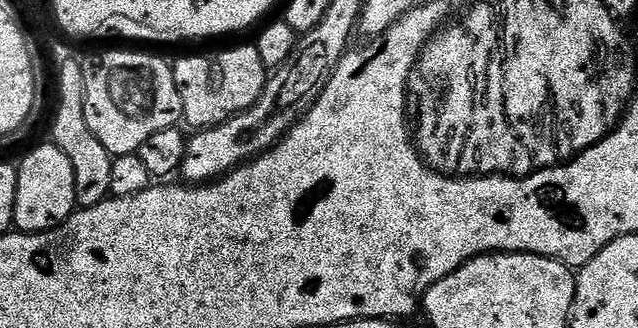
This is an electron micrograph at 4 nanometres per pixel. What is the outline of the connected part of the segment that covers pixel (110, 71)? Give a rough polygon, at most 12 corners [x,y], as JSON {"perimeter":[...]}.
{"perimeter":[[111,51],[85,122],[112,157],[183,118],[172,64]]}

